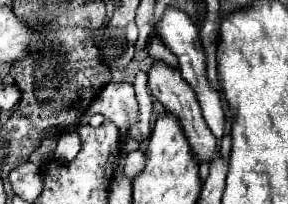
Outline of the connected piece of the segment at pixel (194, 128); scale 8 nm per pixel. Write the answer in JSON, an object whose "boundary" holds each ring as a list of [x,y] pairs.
{"boundary":[[[155,61],[151,65],[151,69],[149,69],[149,89],[151,89],[151,95],[165,107],[165,111],[169,111],[173,117],[179,119],[181,129],[183,129],[183,133],[185,133],[185,137],[189,141],[189,147],[191,147],[191,153],[193,153],[195,161],[197,163],[209,163],[209,161],[213,161],[215,151],[217,151],[217,139],[207,129],[207,123],[201,117],[201,109],[199,109],[195,91],[183,81],[181,73],[177,69],[171,69],[163,61]]]}

